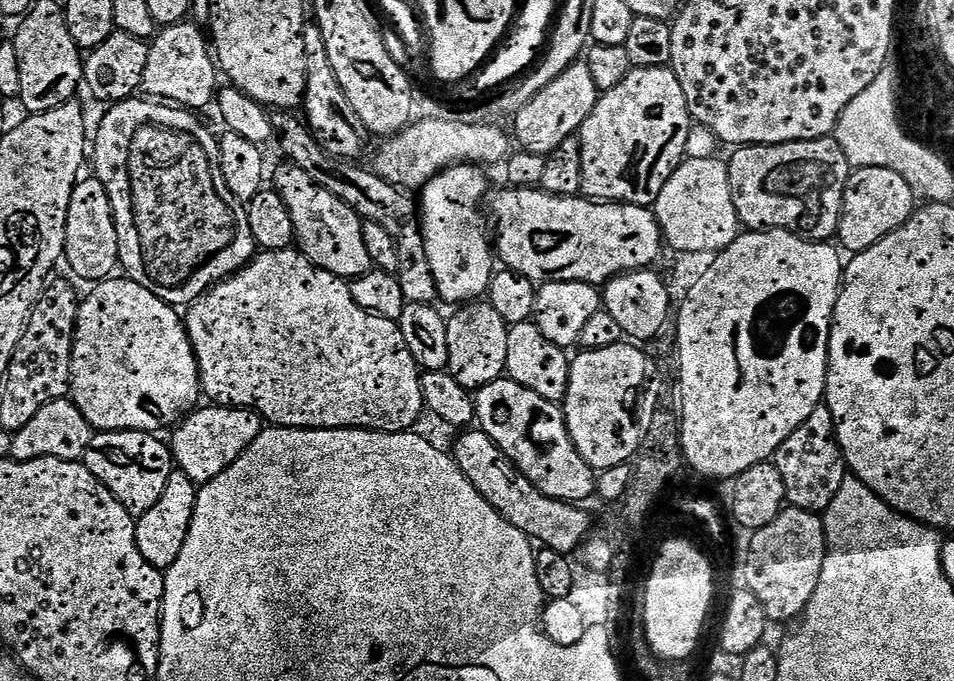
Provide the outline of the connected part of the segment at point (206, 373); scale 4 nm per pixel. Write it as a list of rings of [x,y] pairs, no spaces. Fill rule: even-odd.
[[[286,247],[261,251],[235,276],[220,281],[203,299],[191,305],[187,312],[186,327],[188,336],[192,339],[192,347],[196,350],[196,360],[200,363],[202,388],[207,395],[209,392],[216,399],[213,401],[217,405],[250,408],[253,412],[259,412],[265,421],[282,428],[365,428],[368,432],[407,432],[417,427],[420,415],[426,412],[421,384],[422,369],[414,354],[410,354],[399,323],[375,316],[373,312],[367,312],[362,306],[358,306],[358,302],[352,297],[351,287],[341,277],[316,267],[299,250]]]

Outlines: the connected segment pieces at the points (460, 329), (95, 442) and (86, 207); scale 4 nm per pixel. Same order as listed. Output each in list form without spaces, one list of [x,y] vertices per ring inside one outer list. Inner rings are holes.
[[[484,300],[473,301],[469,305],[463,305],[455,312],[457,312],[456,316],[453,315],[450,320],[453,335],[451,342],[451,362],[448,370],[464,388],[474,392],[505,375],[509,360],[510,326],[502,314]]]
[[[100,432],[92,437],[92,447],[86,457],[88,468],[133,514],[148,512],[162,498],[162,494],[166,494],[166,486],[174,471],[174,461],[171,447],[165,441],[163,444],[160,438],[150,432]]]
[[[96,178],[81,179],[71,198],[68,209],[67,238],[65,259],[73,272],[80,278],[90,282],[101,283],[113,277],[120,260],[120,234],[114,218],[114,208],[110,198],[111,191]]]

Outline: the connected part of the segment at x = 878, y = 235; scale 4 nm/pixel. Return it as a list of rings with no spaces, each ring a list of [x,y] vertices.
[[[857,168],[849,175],[848,189],[844,191],[839,243],[845,249],[848,247],[849,253],[864,252],[903,226],[917,208],[916,189],[907,184],[901,173],[886,168]]]

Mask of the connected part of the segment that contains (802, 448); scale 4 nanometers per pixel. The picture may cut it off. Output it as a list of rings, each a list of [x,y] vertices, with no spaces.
[[[826,406],[818,407],[786,442],[777,450],[774,463],[782,474],[784,485],[788,488],[787,503],[793,508],[805,508],[808,512],[823,513],[824,509],[838,498],[844,481],[849,479],[850,469],[844,451],[836,440],[836,419]]]

